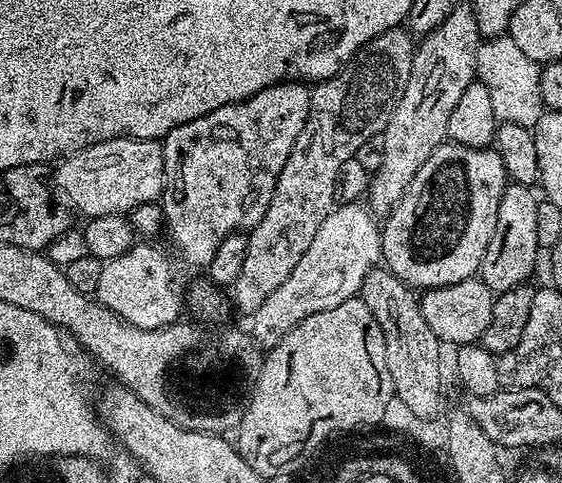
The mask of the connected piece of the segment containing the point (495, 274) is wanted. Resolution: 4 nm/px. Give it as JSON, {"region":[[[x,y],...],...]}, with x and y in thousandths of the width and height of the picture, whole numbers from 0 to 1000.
{"region":[[[907,381],[893,398],[879,489],[872,489],[872,505],[865,505],[851,561],[854,582],[863,584],[877,605],[934,590],[954,551],[954,524],[963,524],[964,513],[957,505],[957,402],[952,400],[956,395],[945,385],[916,381]]]}

